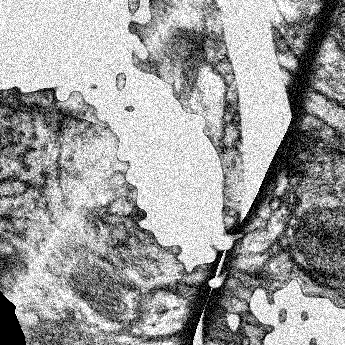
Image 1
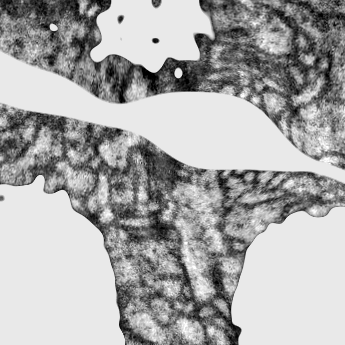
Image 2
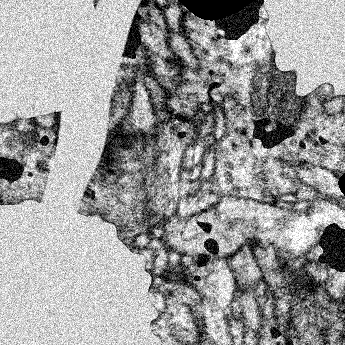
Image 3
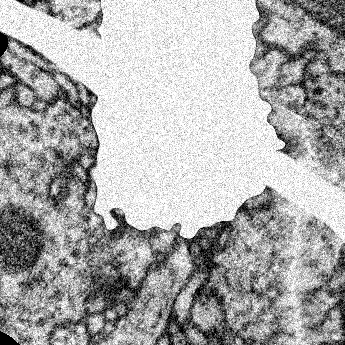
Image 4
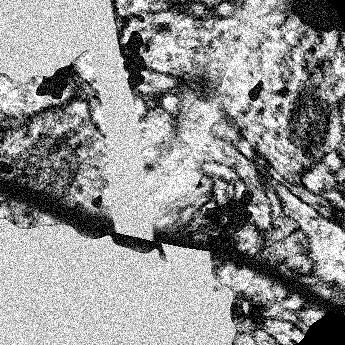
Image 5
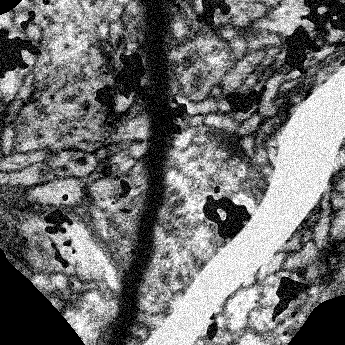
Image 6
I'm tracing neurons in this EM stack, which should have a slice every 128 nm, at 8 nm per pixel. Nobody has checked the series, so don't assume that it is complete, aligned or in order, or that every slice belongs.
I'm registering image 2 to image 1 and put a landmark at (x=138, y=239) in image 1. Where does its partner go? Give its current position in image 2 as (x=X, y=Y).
(x=132, y=251)

